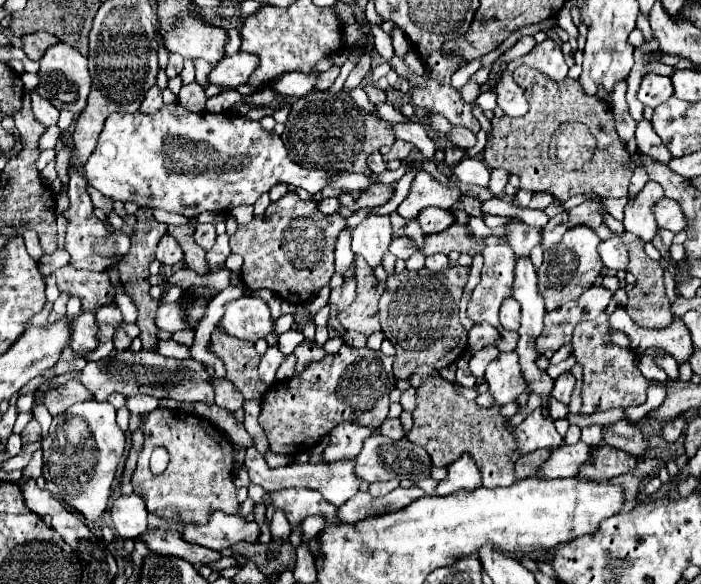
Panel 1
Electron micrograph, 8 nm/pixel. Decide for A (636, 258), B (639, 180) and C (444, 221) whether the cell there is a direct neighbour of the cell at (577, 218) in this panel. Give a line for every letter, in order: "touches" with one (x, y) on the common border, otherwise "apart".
A: apart
B: apart
C: apart

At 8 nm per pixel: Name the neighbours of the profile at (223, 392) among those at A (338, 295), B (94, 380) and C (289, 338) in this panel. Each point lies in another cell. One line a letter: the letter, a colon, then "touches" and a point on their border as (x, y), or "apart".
A: apart
B: touches (214, 389)
C: apart

